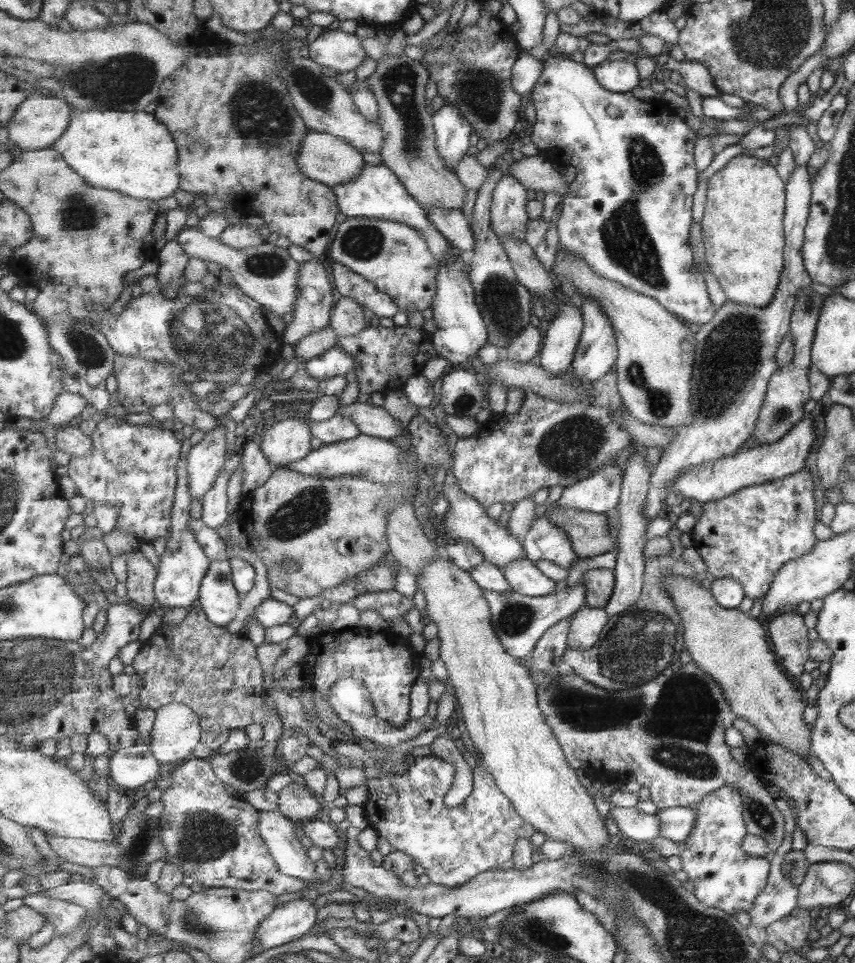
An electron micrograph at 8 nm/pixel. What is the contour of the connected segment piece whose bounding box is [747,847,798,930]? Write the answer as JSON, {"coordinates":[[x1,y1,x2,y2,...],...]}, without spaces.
{"coordinates":[[777,847,769,856,765,888,755,897,753,906,747,910,750,916,749,926,755,926,757,930,791,914,797,908,798,887,781,870,784,850,785,847]]}

